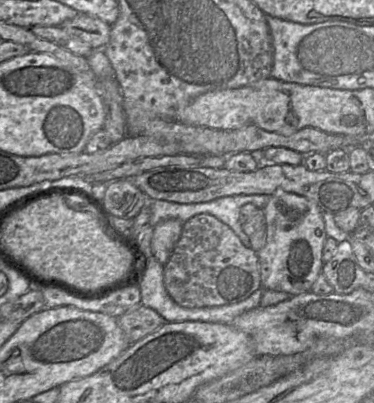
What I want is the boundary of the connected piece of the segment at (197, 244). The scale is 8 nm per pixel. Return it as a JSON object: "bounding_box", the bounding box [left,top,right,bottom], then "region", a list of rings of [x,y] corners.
{"bounding_box":[163,214,261,308],"region":[[[198,214],[183,224],[163,276],[170,297],[185,308],[238,303],[261,287],[257,253],[244,246],[228,225],[210,214]]]}

